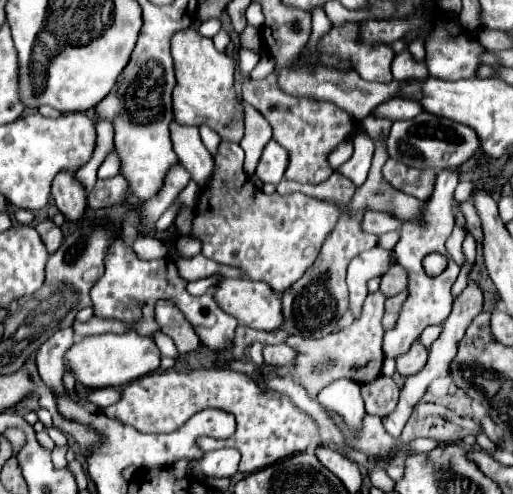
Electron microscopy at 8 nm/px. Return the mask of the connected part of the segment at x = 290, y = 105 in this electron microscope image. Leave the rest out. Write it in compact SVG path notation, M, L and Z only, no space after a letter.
M274 74L258 82L246 80L246 84L242 84L242 98L244 102L252 104L258 112L262 112L262 116L270 122L274 130L274 140L288 150L290 162L284 174L288 180L294 180L300 184L318 184L318 182L324 182L334 172L328 166L326 156L338 142L350 136L350 132L354 130L354 118L350 118L346 112L332 106L330 102L316 102L316 100L286 96L278 88Z

